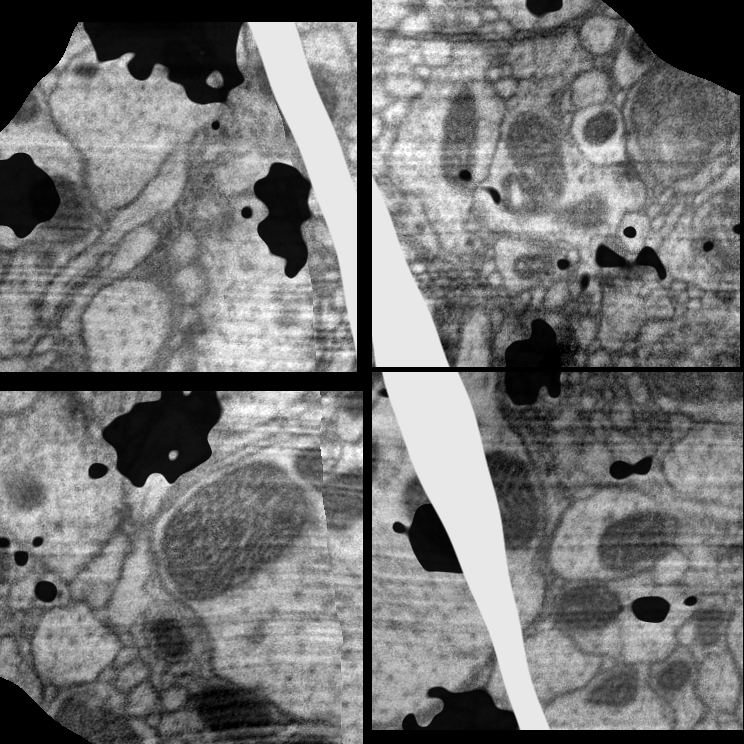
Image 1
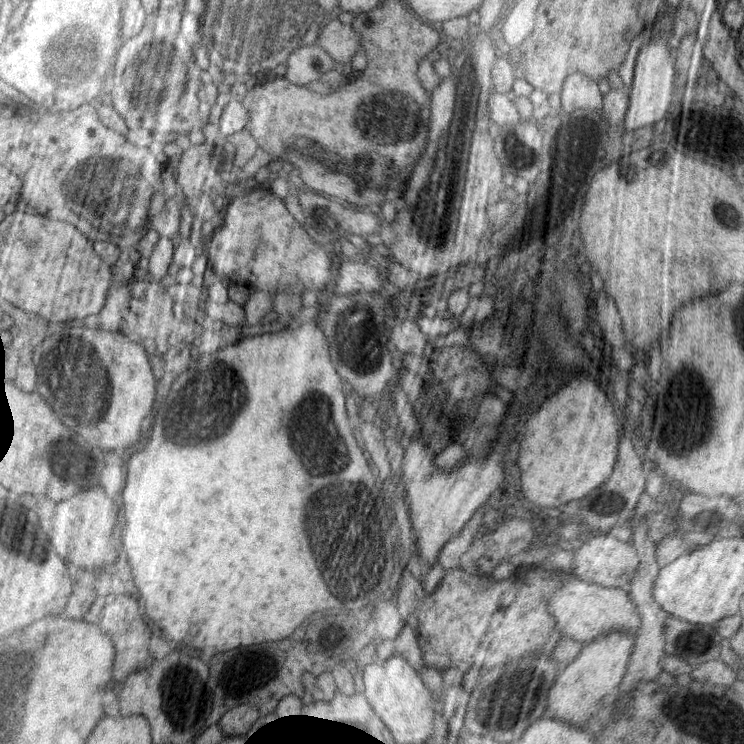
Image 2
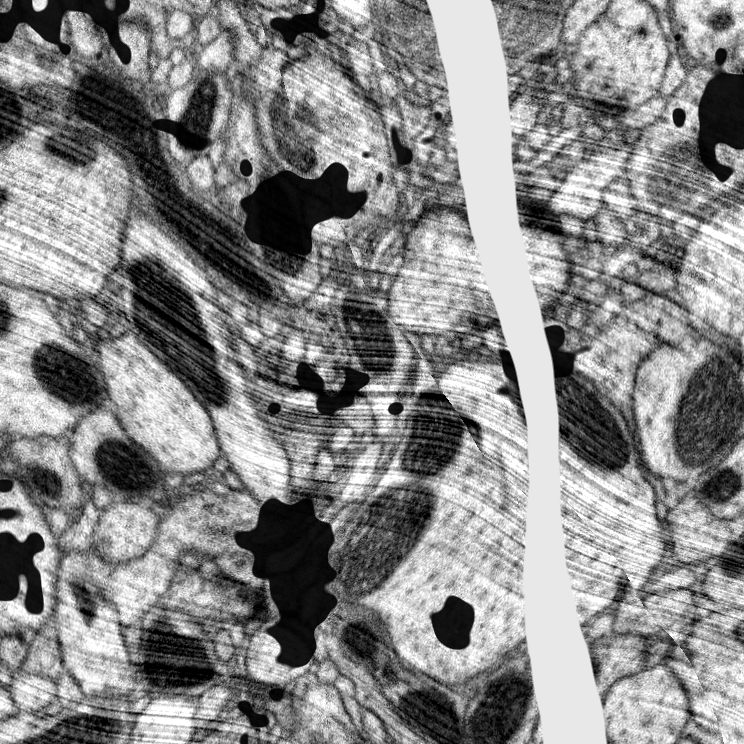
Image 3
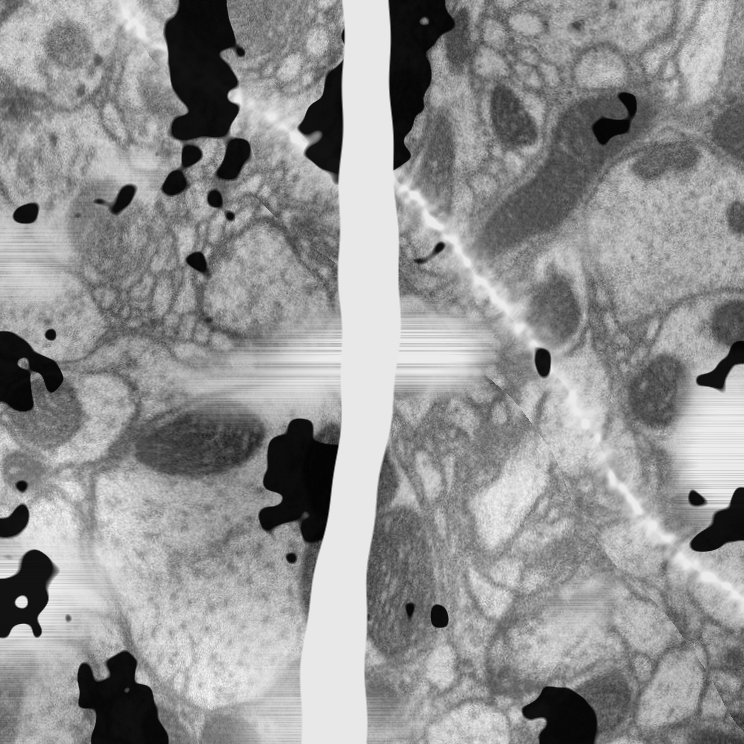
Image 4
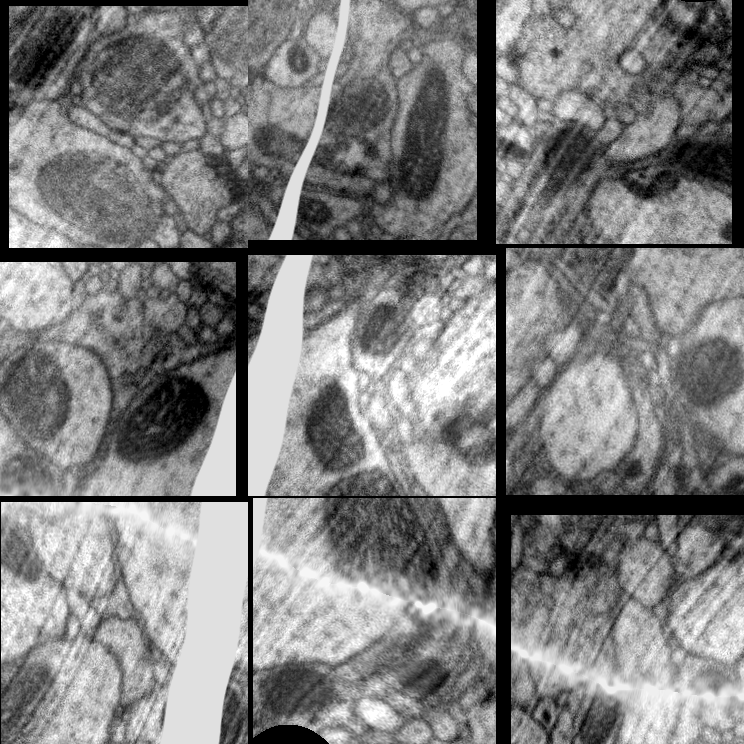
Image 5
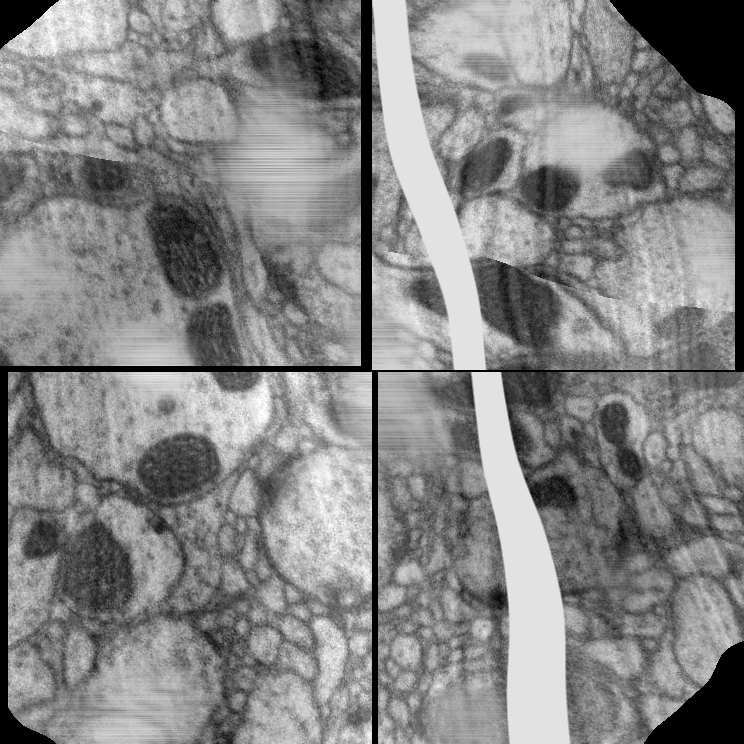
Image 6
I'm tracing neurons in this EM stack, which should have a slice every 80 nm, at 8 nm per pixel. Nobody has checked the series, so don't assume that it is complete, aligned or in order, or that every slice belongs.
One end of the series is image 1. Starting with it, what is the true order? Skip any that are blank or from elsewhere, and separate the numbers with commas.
1, 5, 2, 4, 3, 6

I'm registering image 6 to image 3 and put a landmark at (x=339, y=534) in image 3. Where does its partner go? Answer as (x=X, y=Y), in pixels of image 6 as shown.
(x=225, y=239)

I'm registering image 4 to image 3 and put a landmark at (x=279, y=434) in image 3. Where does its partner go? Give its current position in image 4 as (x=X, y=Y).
(x=510, y=426)

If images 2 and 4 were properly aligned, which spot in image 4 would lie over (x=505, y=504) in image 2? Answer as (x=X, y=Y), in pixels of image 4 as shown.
(x=556, y=510)

